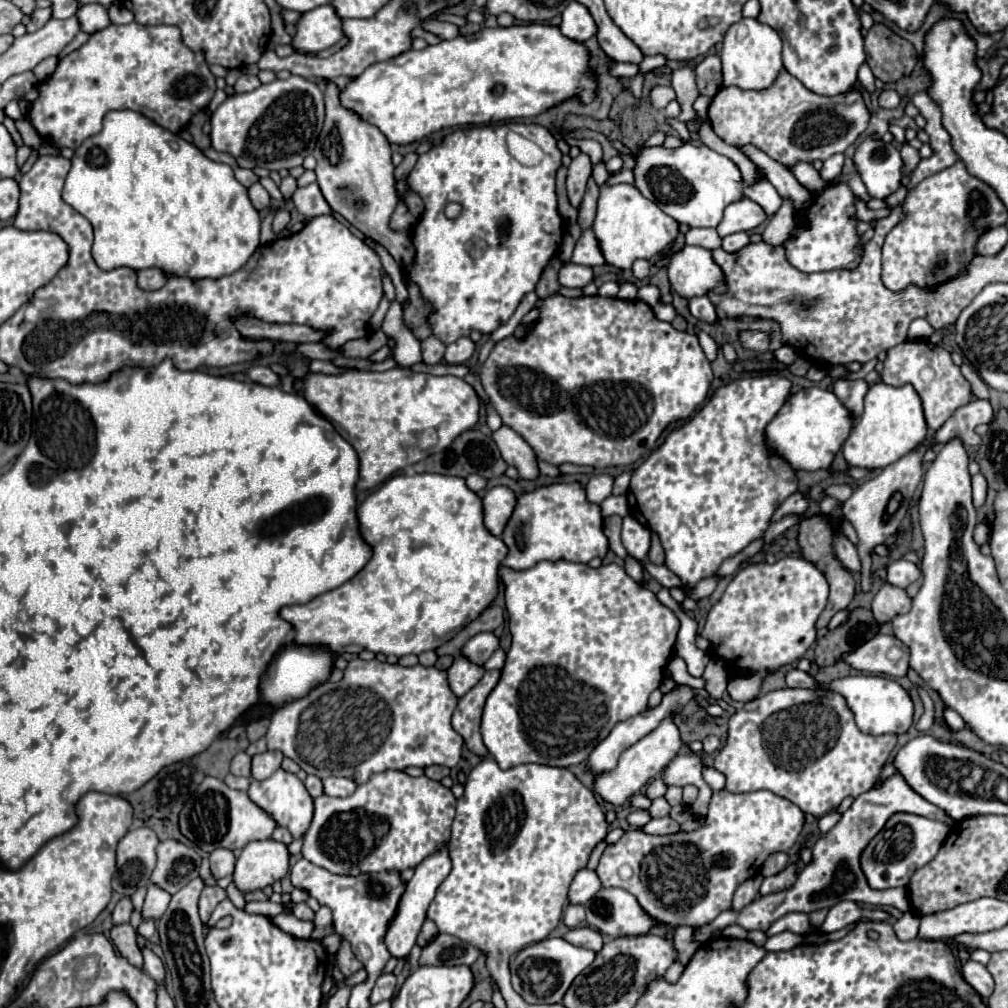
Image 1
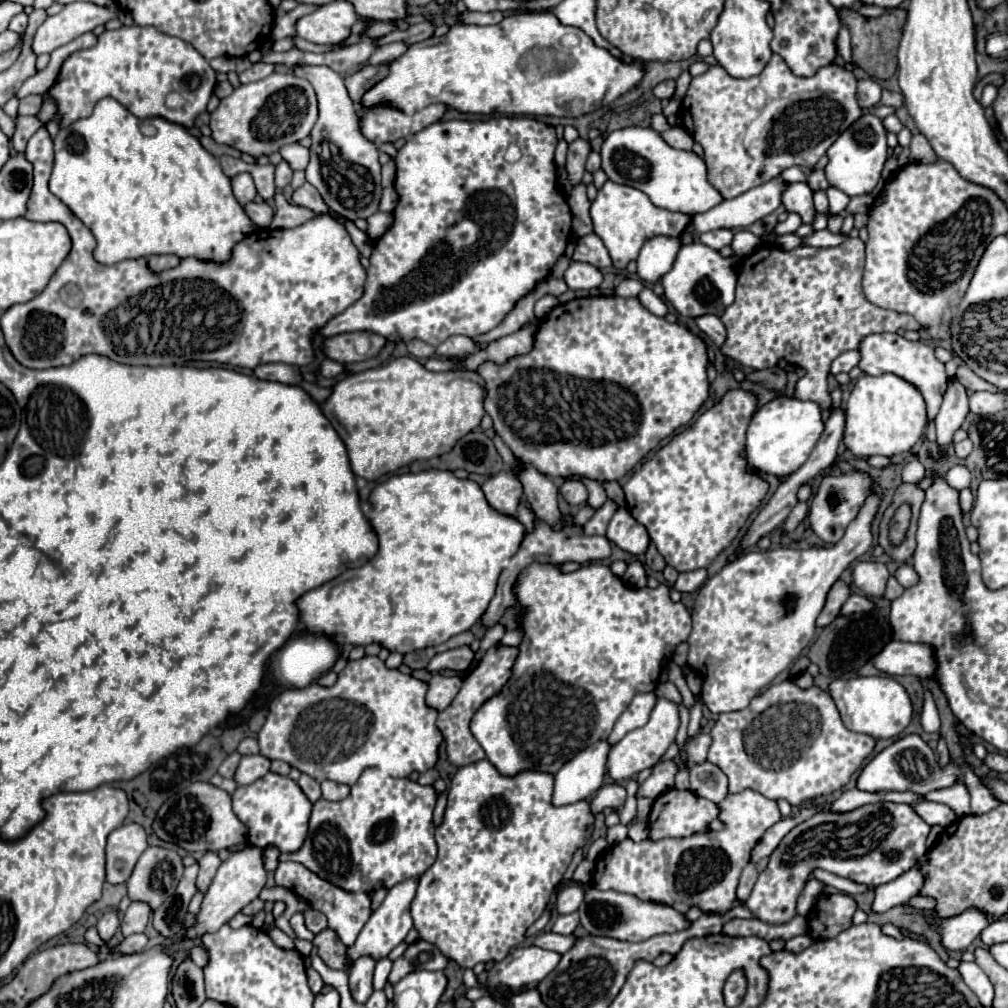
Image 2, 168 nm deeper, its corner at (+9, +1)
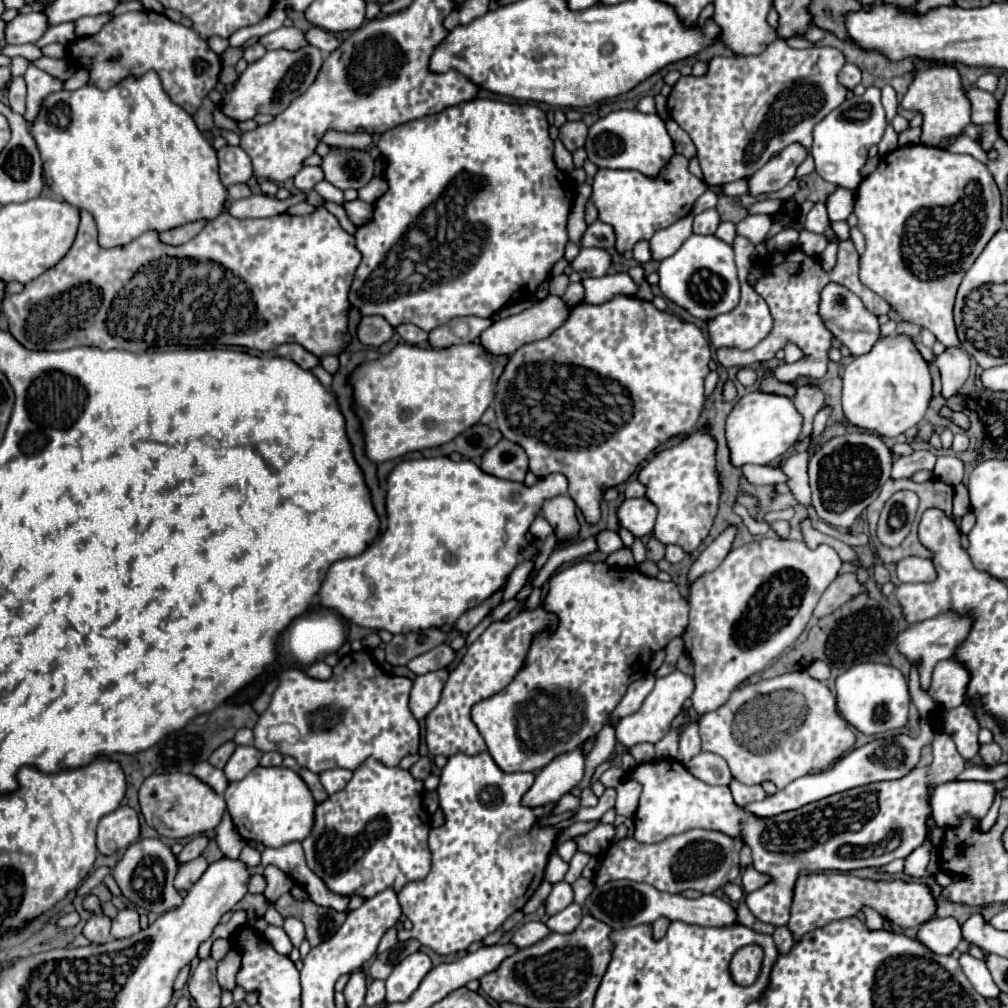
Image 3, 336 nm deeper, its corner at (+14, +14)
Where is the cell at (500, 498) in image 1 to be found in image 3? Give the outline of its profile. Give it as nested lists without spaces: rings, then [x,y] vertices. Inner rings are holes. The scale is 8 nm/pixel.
[[[501,439],[493,449],[487,449],[481,461],[481,469],[485,473],[517,483],[525,479],[527,467],[529,465],[527,465],[525,451],[519,445],[513,445],[511,441],[505,439]]]

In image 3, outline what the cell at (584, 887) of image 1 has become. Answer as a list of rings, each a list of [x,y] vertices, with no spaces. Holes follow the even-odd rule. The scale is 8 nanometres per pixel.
[[[561,881],[557,885],[553,885],[547,901],[545,901],[545,911],[547,915],[559,913],[561,909],[565,909],[569,903],[573,903],[573,887],[567,881]]]

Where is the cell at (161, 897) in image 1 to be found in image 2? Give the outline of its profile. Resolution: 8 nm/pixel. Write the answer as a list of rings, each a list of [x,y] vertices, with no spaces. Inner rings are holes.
[[[132,902],[130,908],[124,912],[124,920],[120,924],[120,930],[124,936],[136,934],[136,932],[144,932],[146,924],[148,924],[148,916],[150,916],[150,906],[144,902]]]

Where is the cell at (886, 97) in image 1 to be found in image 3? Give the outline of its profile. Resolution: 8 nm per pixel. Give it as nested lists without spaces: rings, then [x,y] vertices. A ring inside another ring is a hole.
[[[847,63],[839,73],[839,81],[847,89],[855,89],[861,83],[861,69],[857,65],[853,65],[853,63]]]

